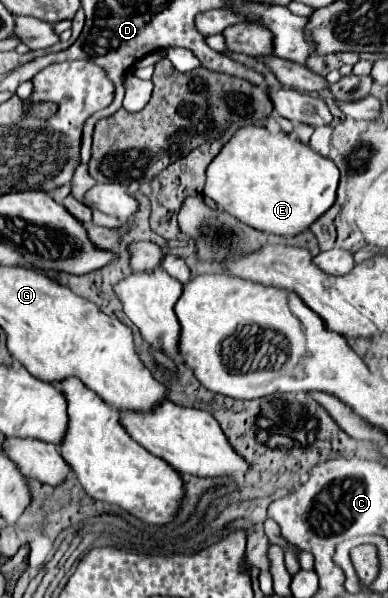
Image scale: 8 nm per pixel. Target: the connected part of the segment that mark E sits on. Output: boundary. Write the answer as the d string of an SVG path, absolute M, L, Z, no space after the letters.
M244 126L210 162L206 176L208 178L204 184L204 196L212 198L224 212L254 230L292 238L308 230L310 224L316 222L334 204L340 172L328 158L316 154L308 144L302 144L286 132L270 134L266 128L260 126Z

